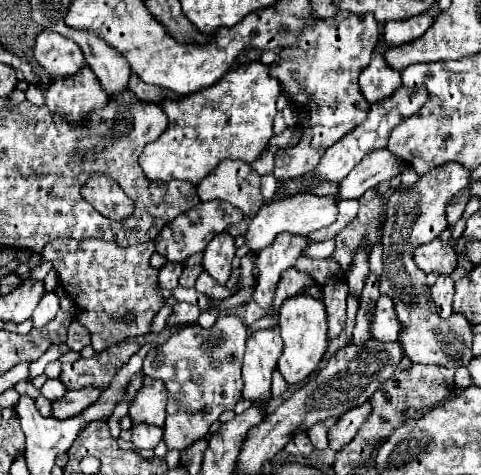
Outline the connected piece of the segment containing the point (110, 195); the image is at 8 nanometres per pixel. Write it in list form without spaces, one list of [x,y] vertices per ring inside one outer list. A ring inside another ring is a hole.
[[[93,174],[93,178],[81,188],[81,196],[107,218],[127,218],[133,214],[133,200],[127,198],[117,182],[105,174]]]

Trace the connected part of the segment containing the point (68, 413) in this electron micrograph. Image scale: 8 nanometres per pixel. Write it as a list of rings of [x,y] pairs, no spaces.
[[[87,386],[81,390],[67,390],[63,398],[53,400],[51,408],[53,408],[53,418],[65,420],[65,418],[73,418],[77,414],[81,414],[87,406],[91,406],[97,398],[99,398],[101,390]]]

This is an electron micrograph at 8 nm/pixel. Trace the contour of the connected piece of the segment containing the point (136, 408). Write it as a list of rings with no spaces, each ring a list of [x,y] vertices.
[[[145,378],[143,390],[137,394],[135,402],[129,408],[129,418],[133,420],[133,424],[153,424],[163,428],[165,404],[167,404],[165,384],[159,380]]]

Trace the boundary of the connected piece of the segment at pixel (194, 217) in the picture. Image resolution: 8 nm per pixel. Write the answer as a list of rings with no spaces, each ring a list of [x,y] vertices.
[[[221,200],[199,202],[197,206],[193,206],[193,210],[187,210],[185,214],[179,214],[173,222],[167,222],[163,226],[161,234],[157,234],[157,238],[153,240],[155,252],[165,256],[169,262],[185,262],[189,256],[193,256],[197,252],[203,252],[205,246],[217,234],[221,234],[231,222],[241,222],[241,220],[243,220],[241,210],[237,210],[229,202],[221,202]]]

